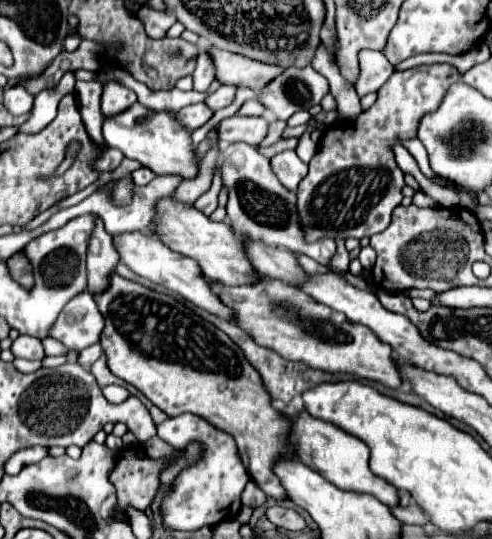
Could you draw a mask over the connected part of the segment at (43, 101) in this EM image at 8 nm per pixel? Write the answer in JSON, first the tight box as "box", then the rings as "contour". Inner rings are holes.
{"box":[19,72,75,134],"contour":[[[67,72],[61,78],[61,82],[57,84],[55,90],[43,90],[43,92],[39,92],[35,96],[35,102],[33,102],[33,108],[31,108],[31,114],[29,114],[29,120],[19,126],[19,132],[33,134],[33,132],[43,130],[55,118],[59,100],[67,92],[73,92],[73,86],[75,86],[75,72]]]}

